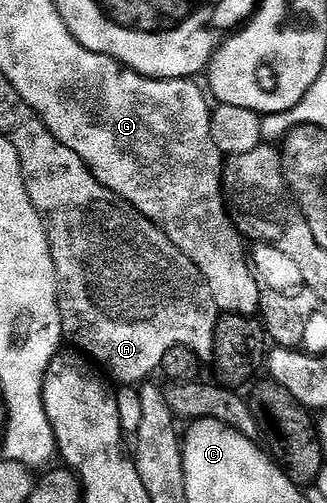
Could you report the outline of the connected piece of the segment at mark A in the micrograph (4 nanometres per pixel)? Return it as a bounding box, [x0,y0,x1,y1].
[16,128,222,386]

